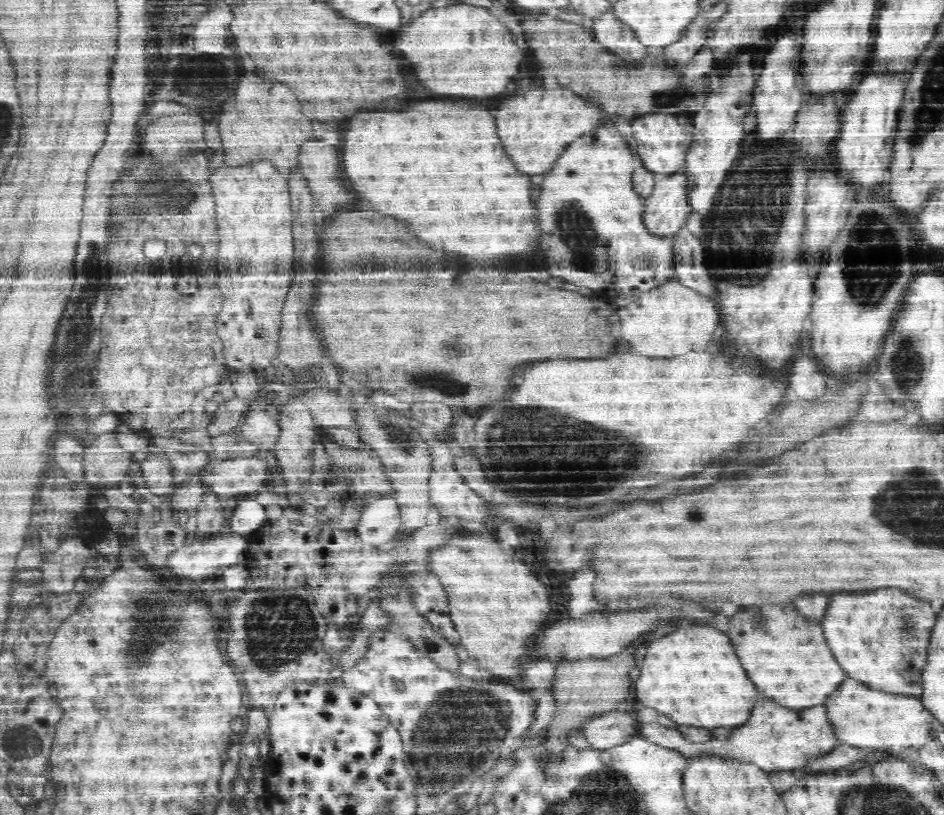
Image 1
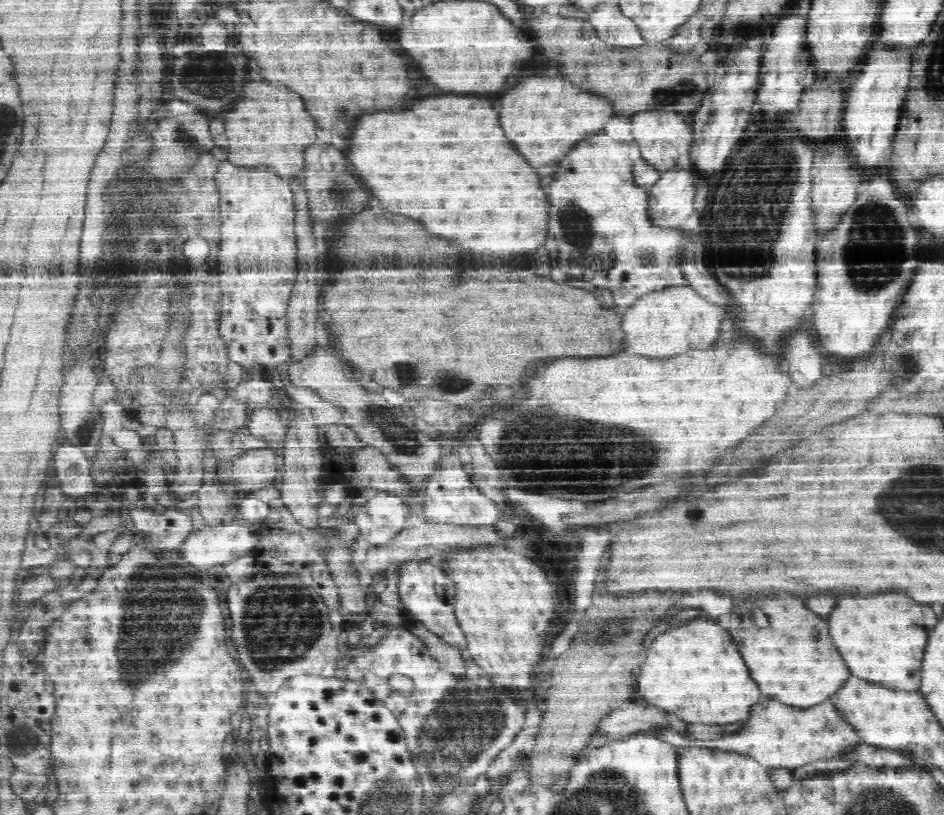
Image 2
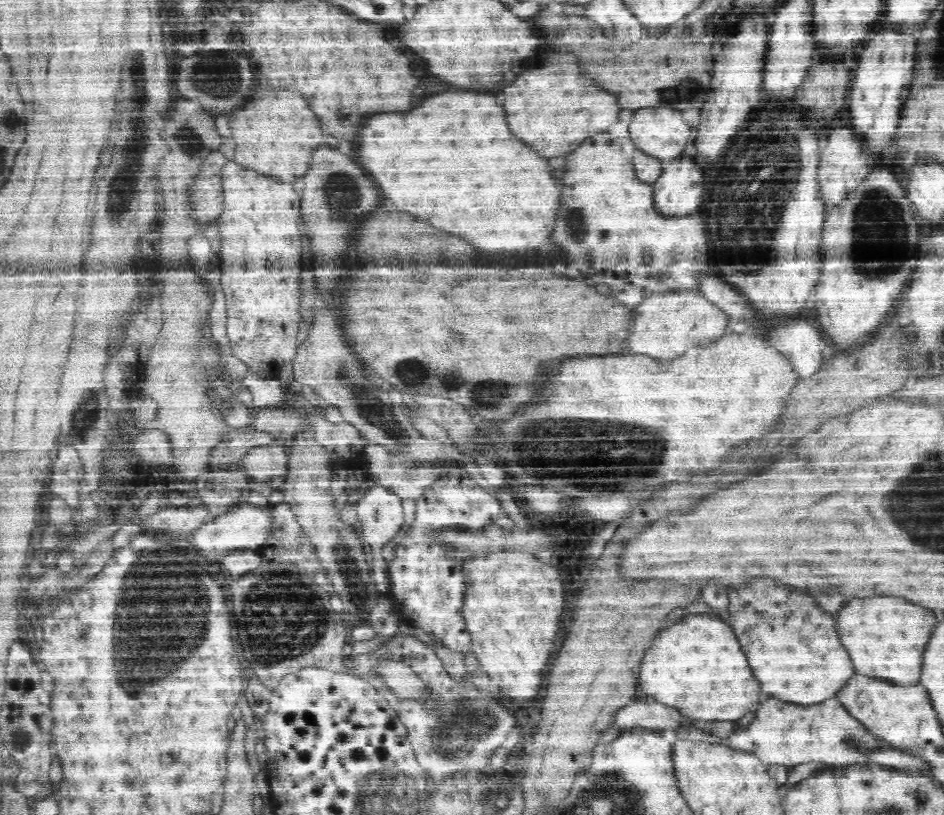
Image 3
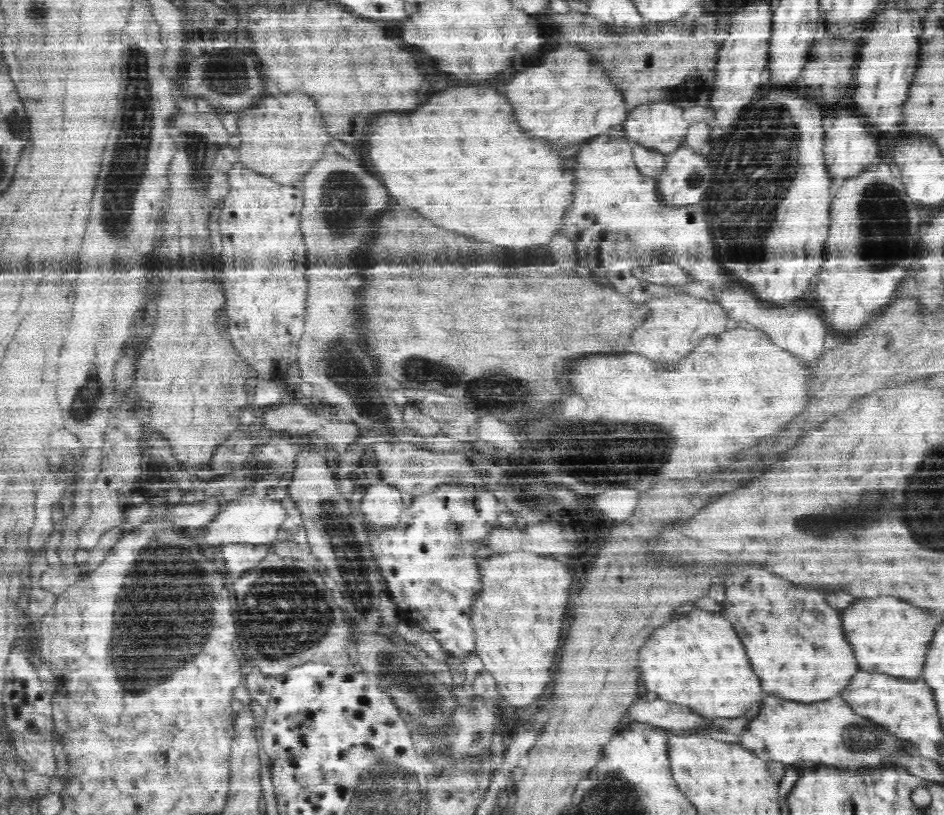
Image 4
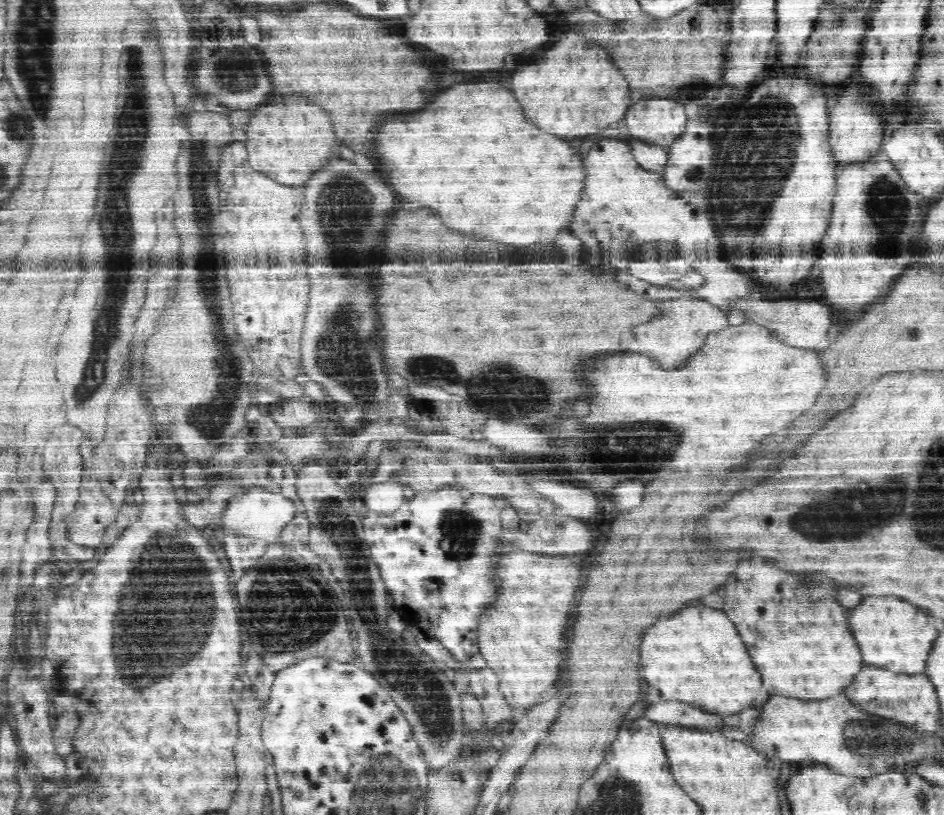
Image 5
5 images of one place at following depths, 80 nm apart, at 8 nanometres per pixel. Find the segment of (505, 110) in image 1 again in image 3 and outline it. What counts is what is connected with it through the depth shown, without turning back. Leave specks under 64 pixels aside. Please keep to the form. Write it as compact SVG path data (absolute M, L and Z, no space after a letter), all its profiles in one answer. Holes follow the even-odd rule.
M552 54L542 68L526 70L520 76L516 76L514 84L504 88L504 106L508 108L508 120L512 120L512 132L520 136L522 140L528 140L528 144L536 144L544 156L558 156L564 152L576 150L586 138L592 138L598 132L608 130L612 124L618 124L618 116L623 109L619 105L619 97L614 92L602 90L596 80L586 78L580 60L570 54Z

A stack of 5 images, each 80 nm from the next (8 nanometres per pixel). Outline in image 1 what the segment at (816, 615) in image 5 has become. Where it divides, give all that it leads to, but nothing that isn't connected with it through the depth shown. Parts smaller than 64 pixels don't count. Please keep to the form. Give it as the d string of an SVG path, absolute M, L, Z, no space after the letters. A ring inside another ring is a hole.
M790 599L767 601L756 606L740 605L740 612L730 618L728 636L744 668L748 668L750 680L760 688L762 696L774 698L786 708L803 709L824 704L826 698L848 678L836 662L822 630L822 622L808 620Z

